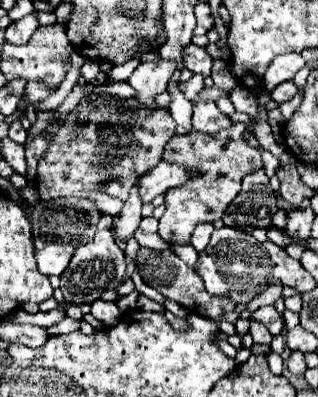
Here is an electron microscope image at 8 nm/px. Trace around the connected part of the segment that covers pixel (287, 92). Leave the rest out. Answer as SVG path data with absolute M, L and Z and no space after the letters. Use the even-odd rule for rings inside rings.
M285 81L283 85L279 85L279 87L273 89L271 97L273 97L277 103L283 103L283 101L289 101L297 91L299 91L299 89L297 89L297 85L295 85L293 81Z

